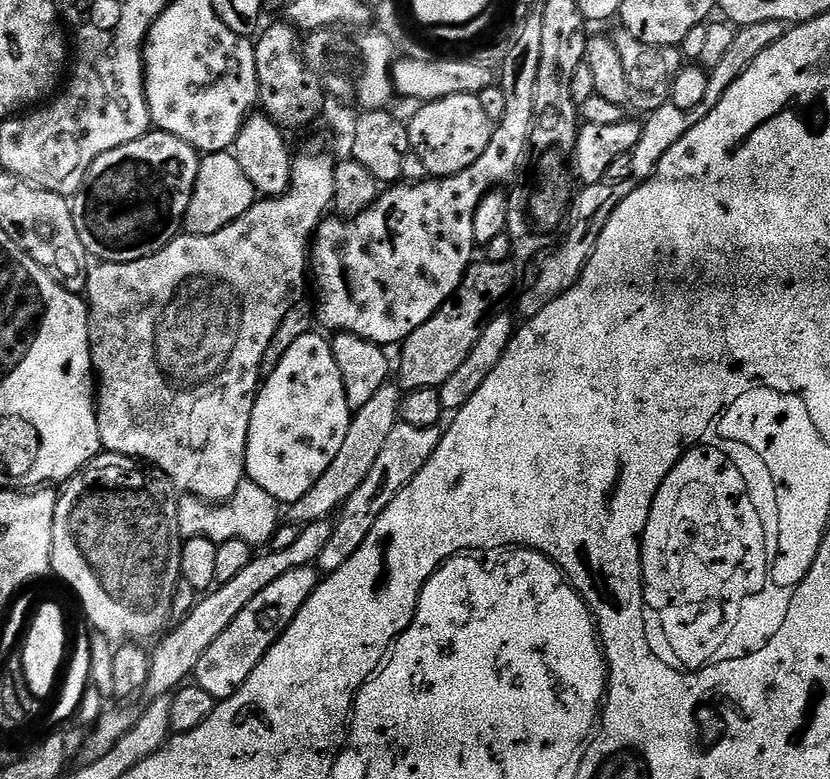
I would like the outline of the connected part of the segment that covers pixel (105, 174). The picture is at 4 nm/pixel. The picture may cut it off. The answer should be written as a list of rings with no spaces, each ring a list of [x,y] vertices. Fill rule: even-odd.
[[[149,130],[142,138],[138,138],[134,142],[128,142],[126,146],[120,146],[118,150],[107,151],[102,154],[95,162],[94,166],[90,166],[90,170],[86,174],[84,184],[80,187],[80,191],[75,193],[74,199],[71,201],[72,213],[74,214],[74,226],[78,226],[78,238],[82,238],[82,242],[86,246],[89,257],[95,258],[97,261],[106,264],[125,264],[126,262],[138,262],[138,258],[150,258],[158,250],[162,250],[181,235],[184,227],[184,216],[188,212],[188,207],[192,201],[192,195],[196,189],[196,179],[198,178],[198,170],[200,169],[201,153],[182,138],[178,138],[174,134],[170,134],[167,130]]]

